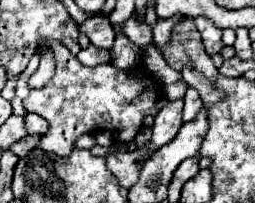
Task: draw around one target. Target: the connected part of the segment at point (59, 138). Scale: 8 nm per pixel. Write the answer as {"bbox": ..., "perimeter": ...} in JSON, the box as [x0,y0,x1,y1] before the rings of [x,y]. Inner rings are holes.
{"bbox":[22,39,158,157],"perimeter":[[[44,39],[38,45],[38,55],[42,55],[44,45],[50,45],[54,51],[54,79],[50,79],[50,83],[46,83],[42,89],[30,89],[30,95],[22,101],[26,113],[36,113],[50,125],[50,131],[38,141],[38,149],[66,157],[74,149],[78,137],[102,129],[110,131],[116,143],[132,143],[144,123],[144,117],[158,113],[158,93],[146,77],[130,71],[118,71],[118,67],[110,63],[84,67],[62,43],[54,43],[52,39]]]}

